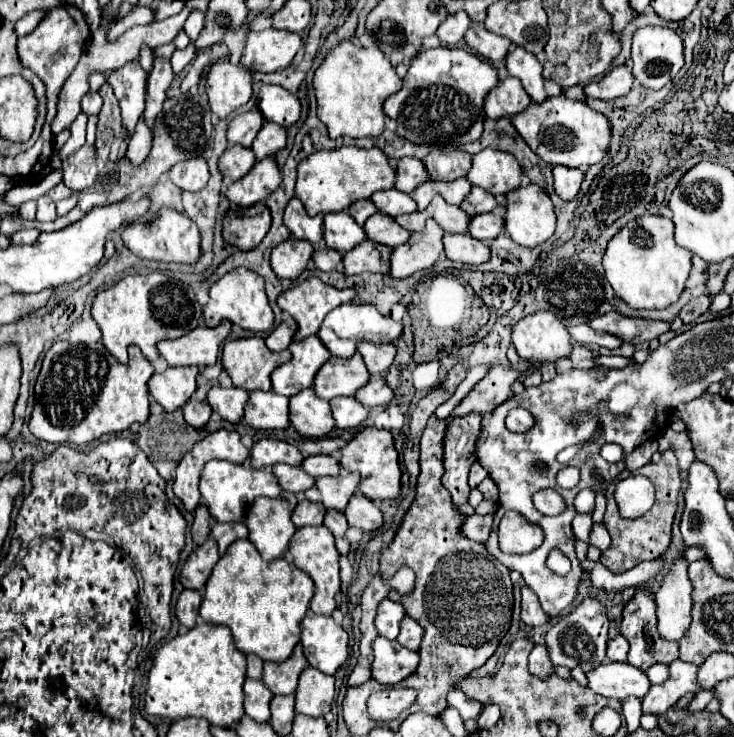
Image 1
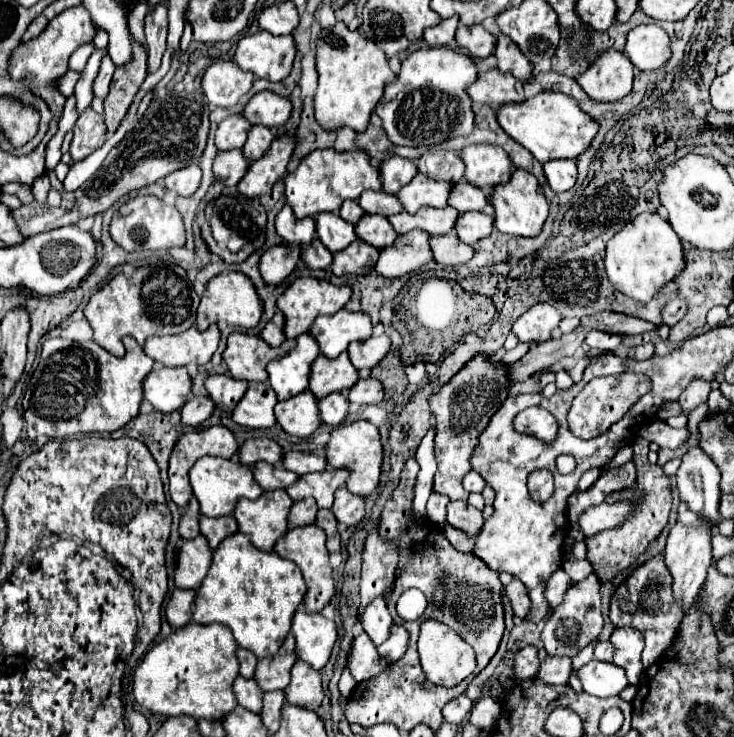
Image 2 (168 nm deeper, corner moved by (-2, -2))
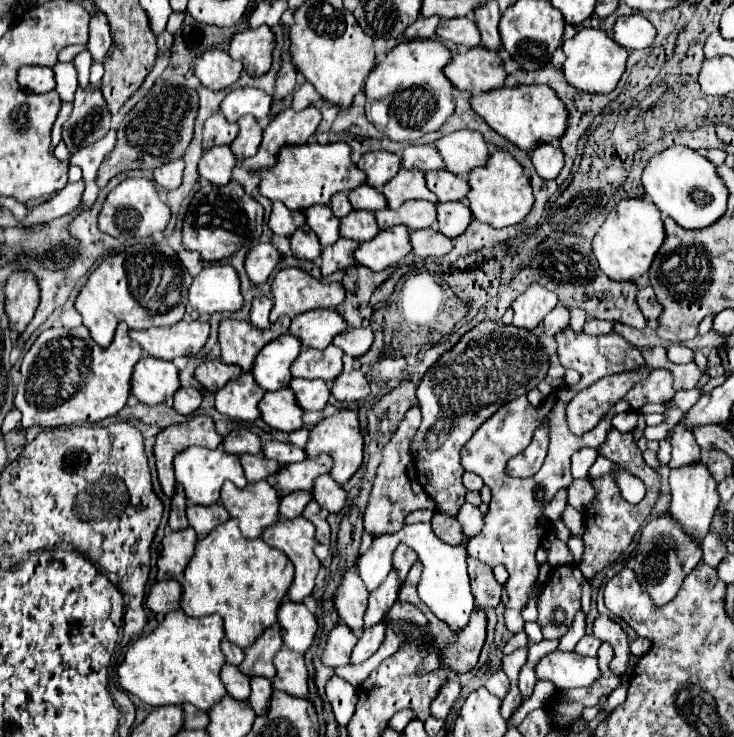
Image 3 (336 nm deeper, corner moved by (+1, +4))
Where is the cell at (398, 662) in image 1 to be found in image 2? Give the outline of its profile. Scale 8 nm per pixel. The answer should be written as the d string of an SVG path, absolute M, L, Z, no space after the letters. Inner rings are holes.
M356 630L356 638L352 642L352 652L350 652L350 664L348 664L352 676L358 682L362 682L380 672L386 672L390 666L392 662L388 658L380 658L368 634L364 630Z

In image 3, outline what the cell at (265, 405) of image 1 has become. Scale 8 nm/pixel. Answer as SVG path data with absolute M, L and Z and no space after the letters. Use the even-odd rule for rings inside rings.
M243 372L239 378L229 380L215 394L215 408L221 414L227 414L233 420L253 422L259 418L259 400L263 398L263 388L251 380L249 372Z

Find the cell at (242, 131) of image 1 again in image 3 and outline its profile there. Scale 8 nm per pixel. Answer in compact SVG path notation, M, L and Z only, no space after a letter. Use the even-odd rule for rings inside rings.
M219 114L207 118L203 126L203 150L209 150L211 146L217 146L217 144L231 144L237 132L239 132L239 126L227 124L227 120L223 120L223 116Z

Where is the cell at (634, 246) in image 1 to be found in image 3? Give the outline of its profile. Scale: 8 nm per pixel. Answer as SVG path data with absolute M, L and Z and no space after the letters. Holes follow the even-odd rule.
M627 198L619 200L615 210L607 216L603 226L593 238L593 254L599 268L613 280L631 280L633 276L645 274L655 258L655 252L665 240L661 212L645 198Z

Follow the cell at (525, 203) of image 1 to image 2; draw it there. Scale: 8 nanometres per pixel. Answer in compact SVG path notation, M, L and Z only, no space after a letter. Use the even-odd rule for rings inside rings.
M514 170L510 182L496 186L490 204L494 206L494 226L510 236L522 236L522 238L534 238L542 232L542 226L548 218L548 202L546 196L540 192L538 180L534 174L524 170Z

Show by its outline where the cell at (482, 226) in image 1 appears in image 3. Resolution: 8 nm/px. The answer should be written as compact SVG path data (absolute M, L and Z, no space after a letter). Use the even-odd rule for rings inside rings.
M457 200L457 202L439 202L437 204L439 232L449 238L459 236L471 220L473 220L473 216L471 216L471 210L467 208L465 202Z

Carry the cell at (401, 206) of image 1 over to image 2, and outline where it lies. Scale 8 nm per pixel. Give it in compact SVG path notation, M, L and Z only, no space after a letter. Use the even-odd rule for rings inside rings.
M362 192L362 196L358 198L360 206L364 208L364 212L368 214L380 214L380 216L392 216L402 212L402 202L388 192Z

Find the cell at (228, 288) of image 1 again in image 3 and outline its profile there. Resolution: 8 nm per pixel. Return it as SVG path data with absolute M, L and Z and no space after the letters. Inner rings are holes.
M213 264L201 270L199 276L193 278L193 284L189 286L189 312L195 314L213 314L213 312L237 312L243 306L243 296L239 290L239 278L237 272L231 266L225 264Z

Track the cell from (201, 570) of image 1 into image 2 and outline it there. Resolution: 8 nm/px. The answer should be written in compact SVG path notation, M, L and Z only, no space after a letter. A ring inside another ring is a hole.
M204 536L194 540L186 540L178 552L178 568L174 582L178 588L198 590L202 580L206 578L212 564L212 550Z

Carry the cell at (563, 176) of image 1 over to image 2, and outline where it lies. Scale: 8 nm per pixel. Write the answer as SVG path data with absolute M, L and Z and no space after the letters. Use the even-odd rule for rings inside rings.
M566 160L546 162L544 174L546 174L548 184L554 192L566 192L574 186L576 176L578 176L578 168L576 168L576 162L566 162Z

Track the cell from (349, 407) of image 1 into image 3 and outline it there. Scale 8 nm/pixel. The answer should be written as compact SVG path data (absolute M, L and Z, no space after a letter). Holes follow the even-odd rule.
M293 378L289 382L289 388L295 392L295 400L305 412L309 412L309 410L323 412L323 408L327 406L327 400L331 396L331 390L329 390L327 382L323 382L323 380Z

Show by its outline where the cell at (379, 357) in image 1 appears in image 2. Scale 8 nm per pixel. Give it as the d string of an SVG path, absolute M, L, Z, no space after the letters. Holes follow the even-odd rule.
M386 334L372 336L366 342L352 342L348 346L350 362L362 370L362 368L374 368L390 350L390 338Z

